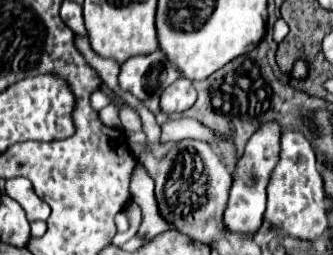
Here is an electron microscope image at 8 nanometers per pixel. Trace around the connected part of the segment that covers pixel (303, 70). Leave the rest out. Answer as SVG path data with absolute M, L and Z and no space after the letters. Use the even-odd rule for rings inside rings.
M296 60L290 76L292 76L294 80L306 80L306 78L310 76L310 64L308 64L306 60Z

